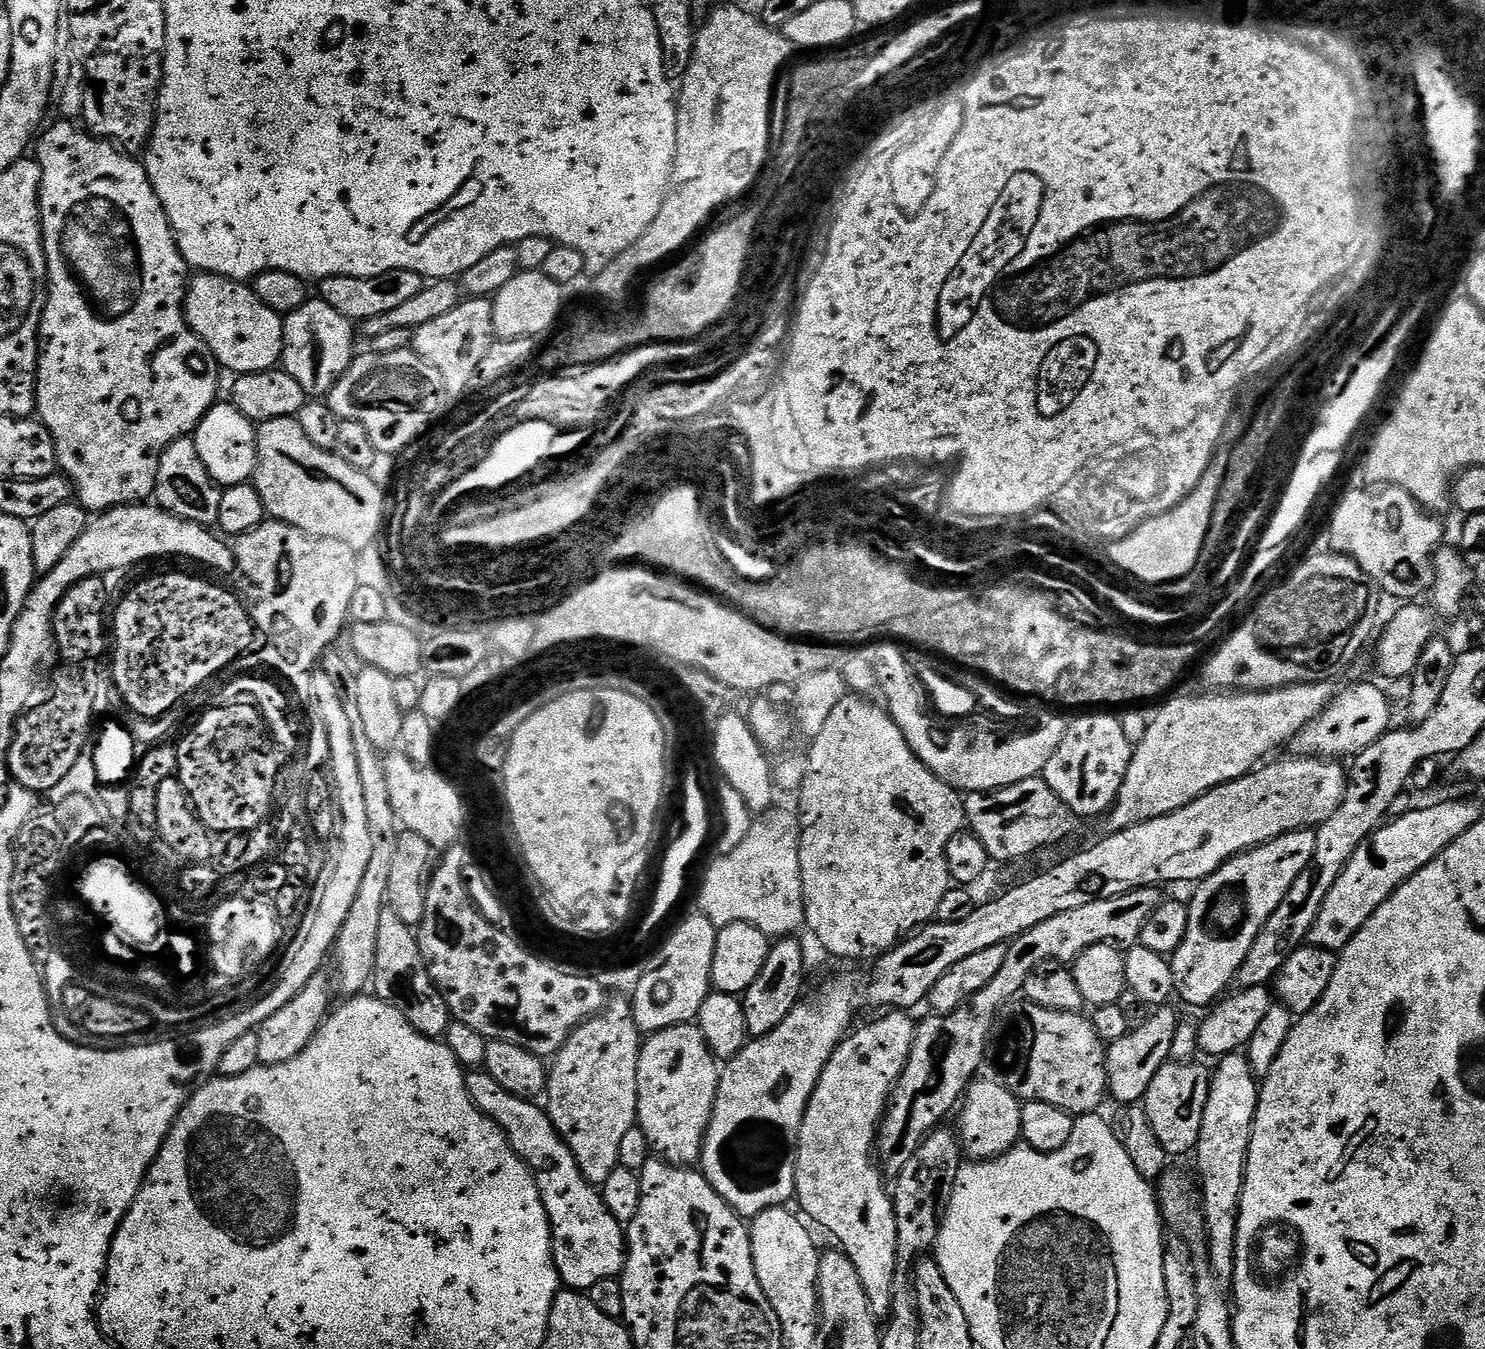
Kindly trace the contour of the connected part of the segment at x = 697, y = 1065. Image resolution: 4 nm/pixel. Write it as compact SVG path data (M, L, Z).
M699 1023L679 1024L651 1033L641 1043L640 1057L636 1065L638 1066L636 1119L638 1127L651 1142L653 1153L659 1159L668 1161L669 1164L695 1165L699 1161L700 1153L704 1151L704 1136L707 1134L708 1124L712 1120L712 1111L722 1071L716 1057L708 1049L708 1043Z

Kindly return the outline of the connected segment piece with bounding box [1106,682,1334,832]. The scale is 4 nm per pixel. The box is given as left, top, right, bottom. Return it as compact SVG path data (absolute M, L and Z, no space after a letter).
M1325 682L1272 688L1268 692L1212 690L1207 693L1209 696L1180 696L1170 701L1156 717L1151 717L1145 737L1133 747L1124 785L1106 816L1107 831L1126 830L1135 824L1162 818L1174 810L1182 810L1182 806L1194 802L1220 784L1247 776L1261 761L1271 757L1271 752L1283 740L1284 743L1291 741L1301 728L1305 728L1330 703L1334 695L1332 687L1331 683Z

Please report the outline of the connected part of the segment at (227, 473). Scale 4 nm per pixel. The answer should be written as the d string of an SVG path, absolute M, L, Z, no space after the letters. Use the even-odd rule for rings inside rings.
M218 402L200 420L192 439L198 449L198 456L206 466L207 474L222 488L249 483L257 468L257 427L231 402Z

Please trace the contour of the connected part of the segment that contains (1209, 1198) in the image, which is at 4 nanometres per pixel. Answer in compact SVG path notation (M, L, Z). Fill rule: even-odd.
M1239 1051L1219 1057L1220 1064L1211 1073L1209 1097L1206 1098L1205 1113L1202 1114L1201 1133L1198 1134L1197 1144L1194 1149L1196 1168L1200 1171L1198 1180L1202 1191L1202 1211L1206 1223L1206 1249L1208 1260L1212 1263L1211 1275L1217 1281L1231 1281L1236 1269L1236 1243L1238 1242L1238 1218L1240 1217L1240 1199L1244 1189L1244 1175L1248 1165L1248 1151L1252 1141L1252 1127L1256 1117L1256 1107L1260 1101L1258 1077L1250 1066L1247 1055Z

